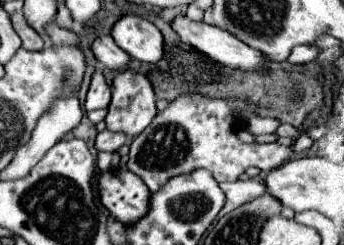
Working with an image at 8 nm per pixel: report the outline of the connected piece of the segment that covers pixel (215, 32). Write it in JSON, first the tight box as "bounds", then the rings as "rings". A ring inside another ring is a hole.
{"bounds":[171,16,267,70],"rings":[[[177,16],[171,22],[171,26],[183,44],[203,52],[205,56],[217,60],[219,64],[241,70],[263,70],[267,64],[261,52],[249,48],[245,42],[233,38],[229,32],[217,26],[193,22],[187,16]]]}

